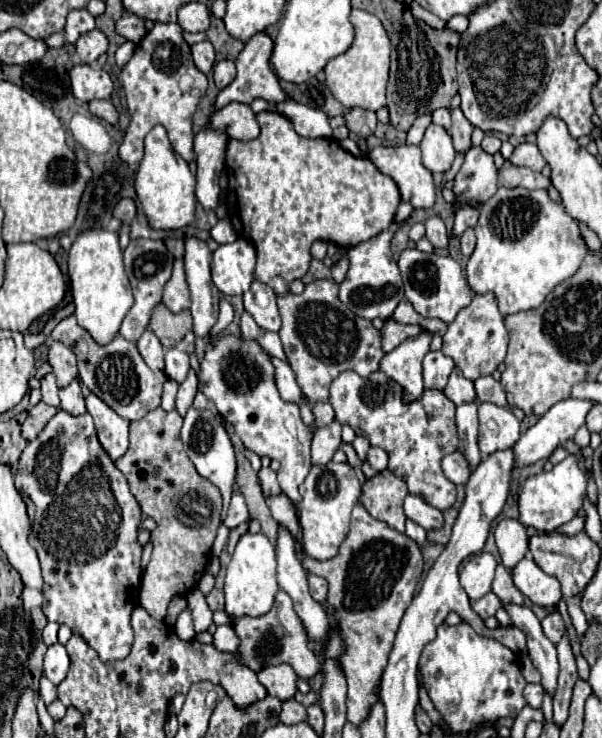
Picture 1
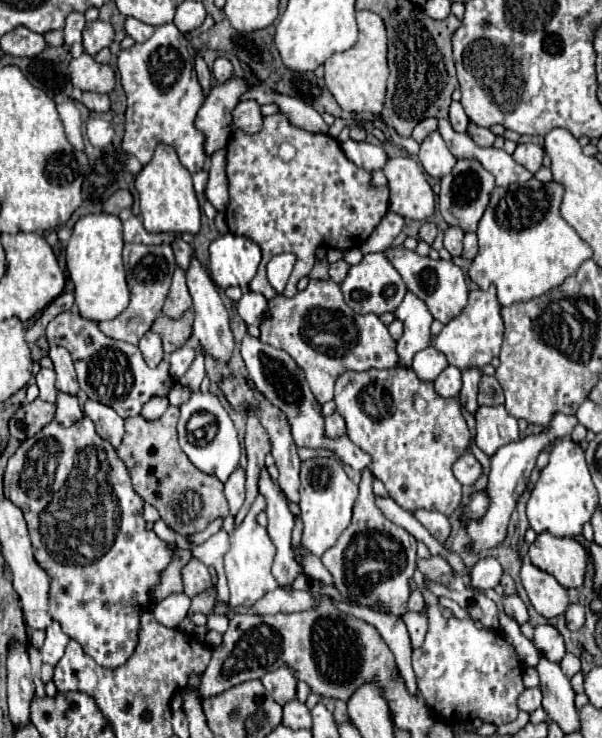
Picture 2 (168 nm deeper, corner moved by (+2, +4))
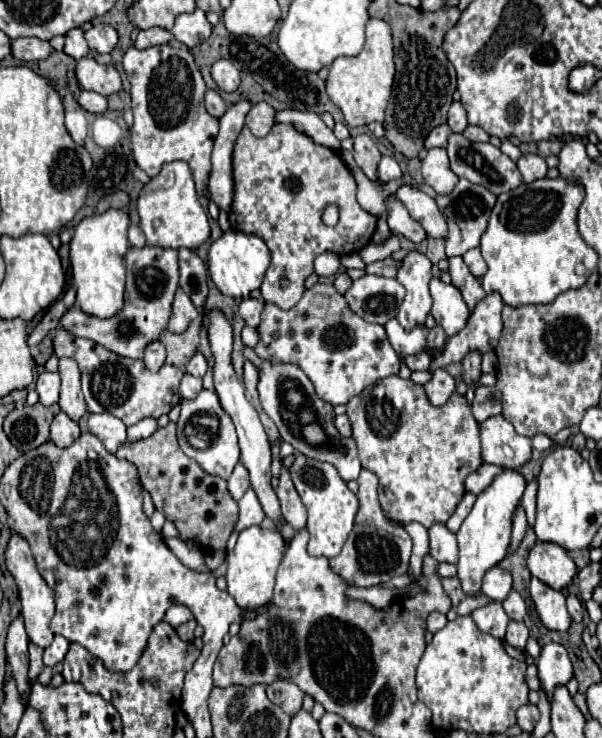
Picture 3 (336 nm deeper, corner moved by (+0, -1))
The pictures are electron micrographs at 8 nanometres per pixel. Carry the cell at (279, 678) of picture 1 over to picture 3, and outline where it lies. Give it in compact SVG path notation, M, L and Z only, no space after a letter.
M276 680L268 686L268 698L280 706L288 716L294 716L302 704L300 704L300 688L286 680Z

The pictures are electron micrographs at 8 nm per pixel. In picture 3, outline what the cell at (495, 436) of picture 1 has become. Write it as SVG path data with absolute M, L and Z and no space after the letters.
M504 416L488 418L480 424L482 458L488 464L520 470L532 458L532 440L516 434Z

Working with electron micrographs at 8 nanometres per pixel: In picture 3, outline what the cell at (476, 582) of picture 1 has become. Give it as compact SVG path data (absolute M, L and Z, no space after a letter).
M500 566L490 568L484 574L484 582L482 582L482 592L490 598L490 600L498 600L504 602L508 598L508 594L512 592L512 574Z

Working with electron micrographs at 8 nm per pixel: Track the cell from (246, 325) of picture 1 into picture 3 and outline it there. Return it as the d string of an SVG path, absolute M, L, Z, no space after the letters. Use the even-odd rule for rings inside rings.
M244 348L244 358L252 360L252 364L260 370L258 380L258 392L262 406L266 414L272 418L272 422L278 426L278 432L284 442L292 444L296 452L320 460L330 462L344 482L356 480L360 474L360 460L356 452L354 438L344 438L334 428L334 408L332 404L320 400L312 388L312 382L300 372L300 368L292 364L278 364L272 366L264 360L256 360L256 354L252 348ZM324 432L324 434L322 434Z

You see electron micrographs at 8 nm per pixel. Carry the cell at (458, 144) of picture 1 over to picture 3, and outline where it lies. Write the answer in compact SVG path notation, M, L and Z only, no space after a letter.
M454 102L448 110L448 126L452 128L452 132L464 132L464 128L468 126L466 122L466 110L460 102Z

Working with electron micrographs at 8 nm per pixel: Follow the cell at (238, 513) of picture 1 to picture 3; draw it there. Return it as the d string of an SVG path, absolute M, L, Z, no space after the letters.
M236 464L232 476L228 478L228 490L232 494L234 500L240 500L244 496L244 492L250 488L250 480L248 480L248 470L244 468L244 464Z

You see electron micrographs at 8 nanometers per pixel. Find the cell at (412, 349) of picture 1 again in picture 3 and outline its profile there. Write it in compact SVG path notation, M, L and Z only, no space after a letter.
M410 250L396 274L396 280L406 288L406 298L396 316L404 328L412 328L412 324L422 324L430 314L432 308L432 298L428 290L430 278L432 262L418 250Z

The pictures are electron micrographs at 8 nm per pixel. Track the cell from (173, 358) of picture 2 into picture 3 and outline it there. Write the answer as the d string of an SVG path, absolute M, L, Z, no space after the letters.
M196 352L192 356L192 360L186 364L186 372L192 376L204 376L206 370L208 370L208 360L204 358L202 352Z

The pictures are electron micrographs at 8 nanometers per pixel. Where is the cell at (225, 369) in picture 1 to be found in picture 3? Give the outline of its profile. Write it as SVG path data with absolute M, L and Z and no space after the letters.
M282 468L280 472L280 484L278 484L278 490L276 490L276 496L280 500L280 510L282 510L282 516L284 520L298 532L306 526L306 508L288 476L288 468Z

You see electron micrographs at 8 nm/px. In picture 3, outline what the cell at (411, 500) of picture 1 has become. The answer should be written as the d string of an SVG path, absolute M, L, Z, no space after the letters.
M434 524L428 532L430 532L430 556L436 558L438 562L456 564L458 562L456 534L452 534L442 524Z

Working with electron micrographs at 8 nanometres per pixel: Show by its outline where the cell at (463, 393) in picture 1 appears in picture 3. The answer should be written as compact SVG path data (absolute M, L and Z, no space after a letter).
M438 368L432 372L432 378L426 382L424 390L434 406L442 406L448 396L456 390L456 380L444 368Z

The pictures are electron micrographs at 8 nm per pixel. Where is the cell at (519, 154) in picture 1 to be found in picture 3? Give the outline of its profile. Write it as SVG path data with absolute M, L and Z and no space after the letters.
M522 154L522 158L516 164L518 164L518 170L520 170L526 184L544 178L546 172L548 172L546 160L538 154Z

